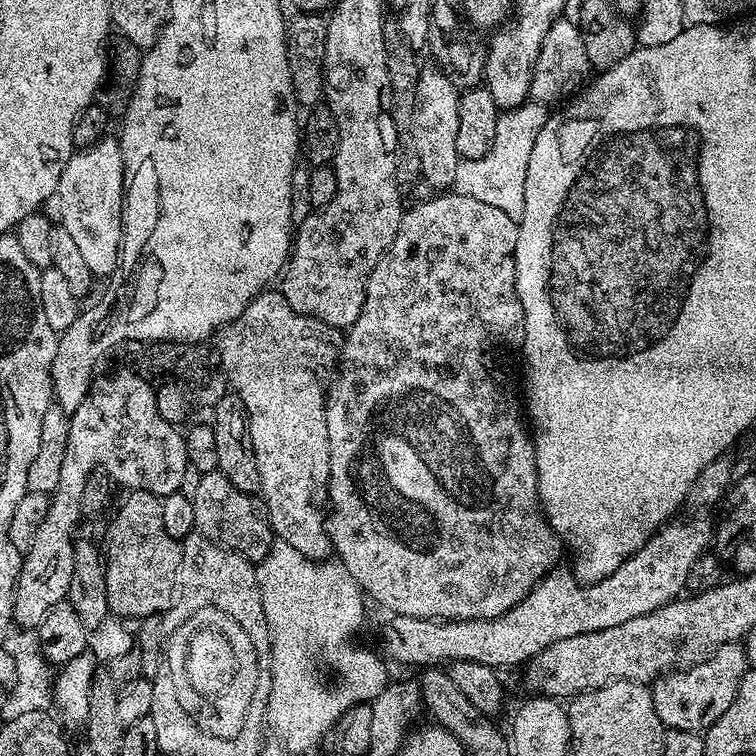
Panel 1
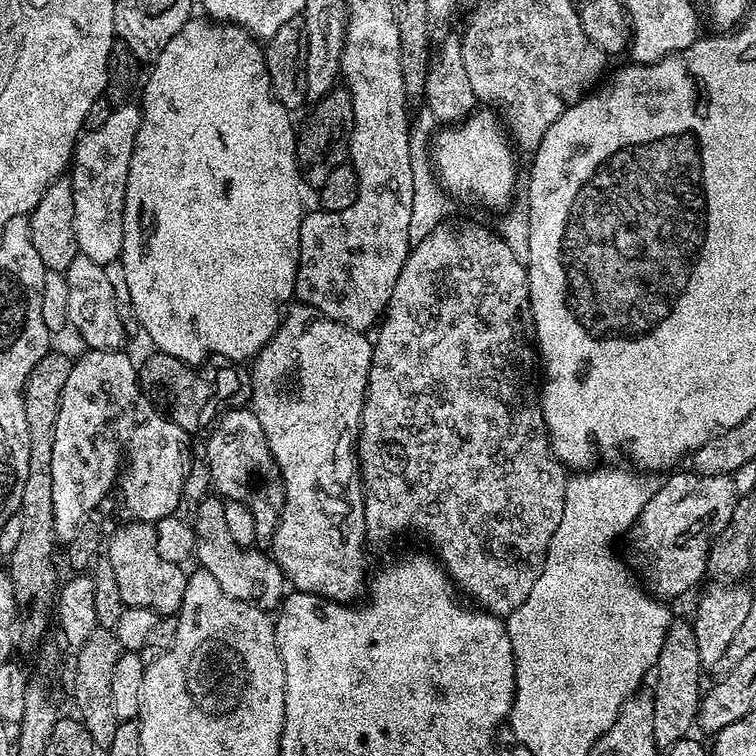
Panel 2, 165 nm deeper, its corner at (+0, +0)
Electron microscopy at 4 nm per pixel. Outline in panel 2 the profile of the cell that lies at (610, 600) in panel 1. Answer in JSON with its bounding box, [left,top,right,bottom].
[630,470,738,598]

